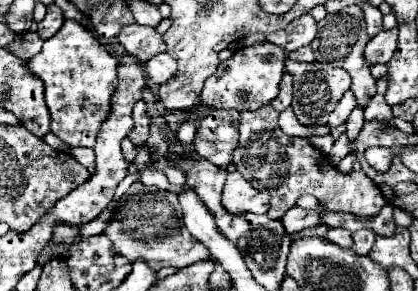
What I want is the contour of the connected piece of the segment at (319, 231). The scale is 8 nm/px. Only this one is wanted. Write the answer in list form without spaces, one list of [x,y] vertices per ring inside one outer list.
[[[317,225],[316,227],[313,228],[306,228],[300,233],[294,233],[294,235],[291,235],[292,240],[300,239],[302,237],[320,237],[320,238],[325,238],[328,231],[329,227],[326,225]]]

